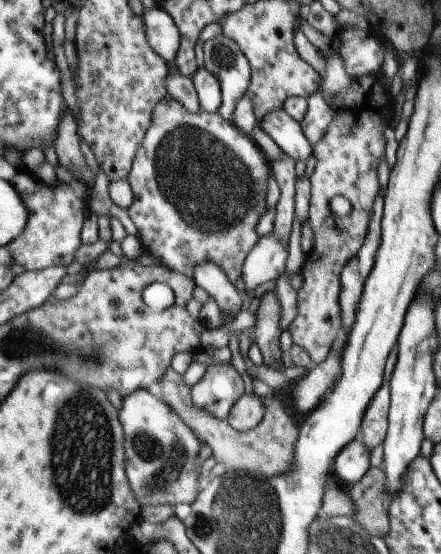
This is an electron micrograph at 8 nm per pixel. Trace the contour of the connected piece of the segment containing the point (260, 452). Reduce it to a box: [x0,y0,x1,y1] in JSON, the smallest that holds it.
[158,366,297,477]

